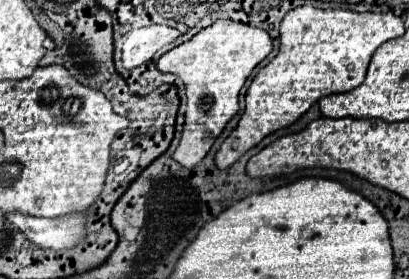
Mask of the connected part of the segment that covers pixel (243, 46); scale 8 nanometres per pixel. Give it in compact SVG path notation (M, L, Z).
M216 21L196 33L190 41L166 51L158 59L156 67L160 71L178 75L188 91L188 109L182 139L178 149L172 153L176 163L190 169L204 159L226 123L238 113L238 93L244 81L270 51L272 39L264 29L236 21Z

